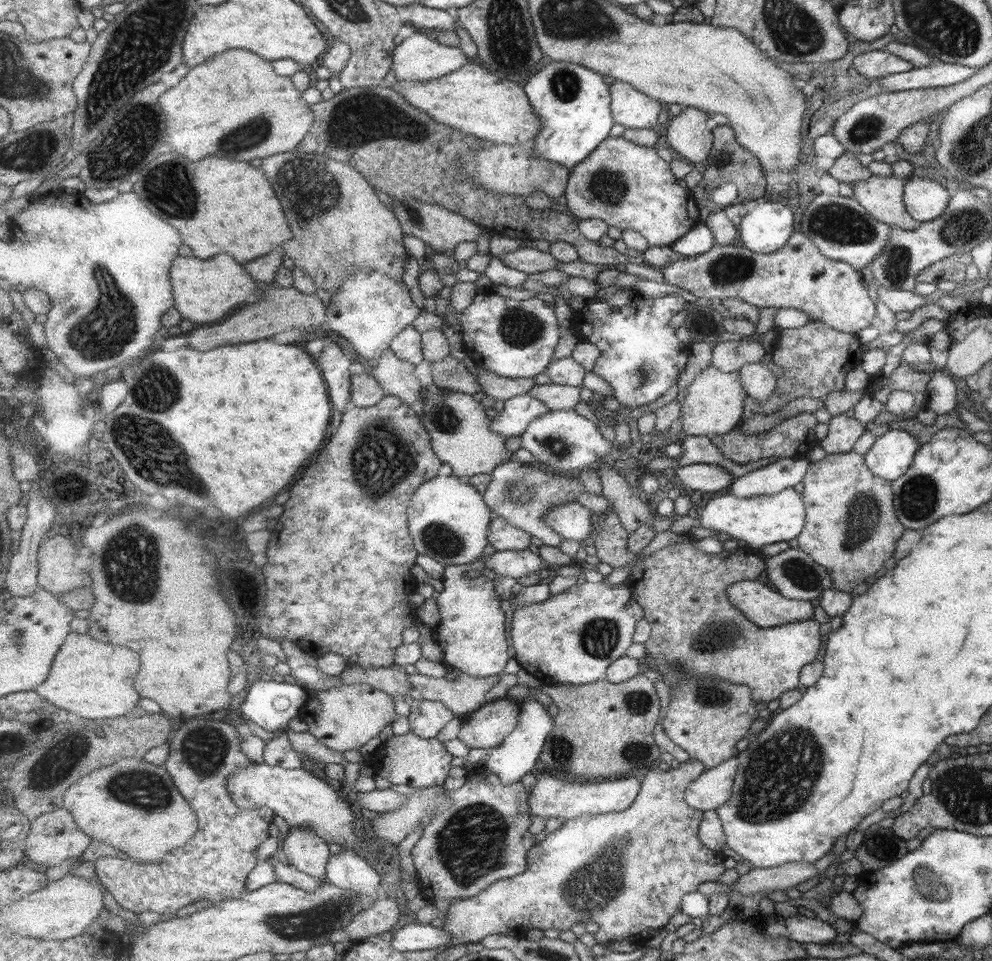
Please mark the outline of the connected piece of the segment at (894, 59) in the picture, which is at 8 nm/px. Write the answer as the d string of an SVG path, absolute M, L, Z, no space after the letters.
M871 50L871 52L859 54L853 58L852 64L861 76L869 80L907 72L913 68L910 61L903 60L902 57L895 56L893 53L881 52L881 50Z

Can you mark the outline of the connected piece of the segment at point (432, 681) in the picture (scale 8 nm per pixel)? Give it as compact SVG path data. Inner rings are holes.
M444 664L447 673L455 675L454 680L432 678L417 672L409 675L417 696L424 700L445 704L456 716L470 716L486 704L486 695L501 682L499 675L489 678L475 678L465 672Z

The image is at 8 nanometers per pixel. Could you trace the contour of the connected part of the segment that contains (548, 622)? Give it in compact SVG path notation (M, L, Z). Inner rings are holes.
M581 581L567 592L552 596L541 604L530 604L515 609L510 637L519 665L542 685L581 686L606 680L609 666L623 658L635 644L633 636L637 630L637 618L627 608L627 604L634 597L633 594L633 590L625 585L615 586L604 581Z

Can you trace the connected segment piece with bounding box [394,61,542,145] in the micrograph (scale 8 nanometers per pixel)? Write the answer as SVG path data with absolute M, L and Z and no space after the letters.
M480 61L466 62L458 71L433 80L397 80L394 87L409 104L426 112L437 122L486 141L520 145L527 140L535 140L542 129L525 86L515 84L513 80L501 80Z

